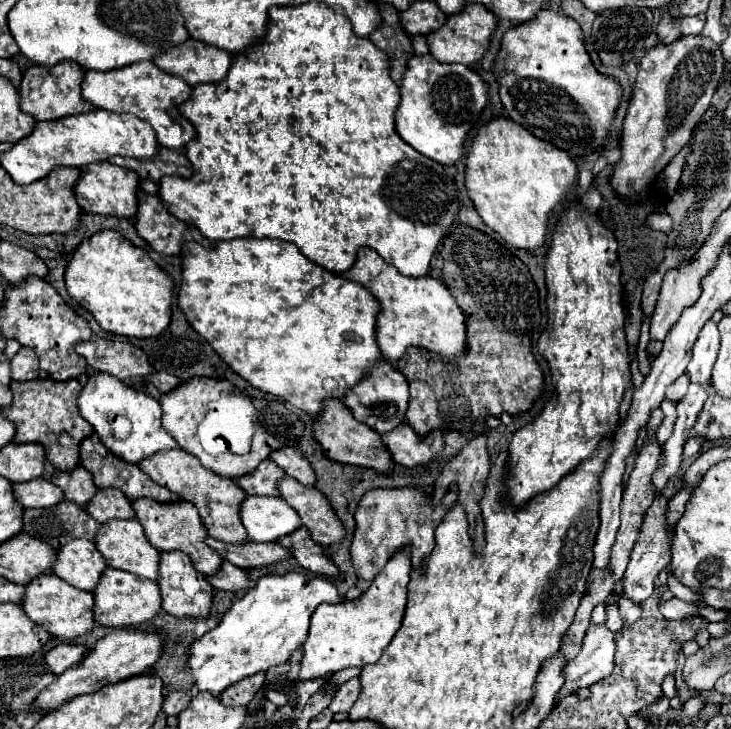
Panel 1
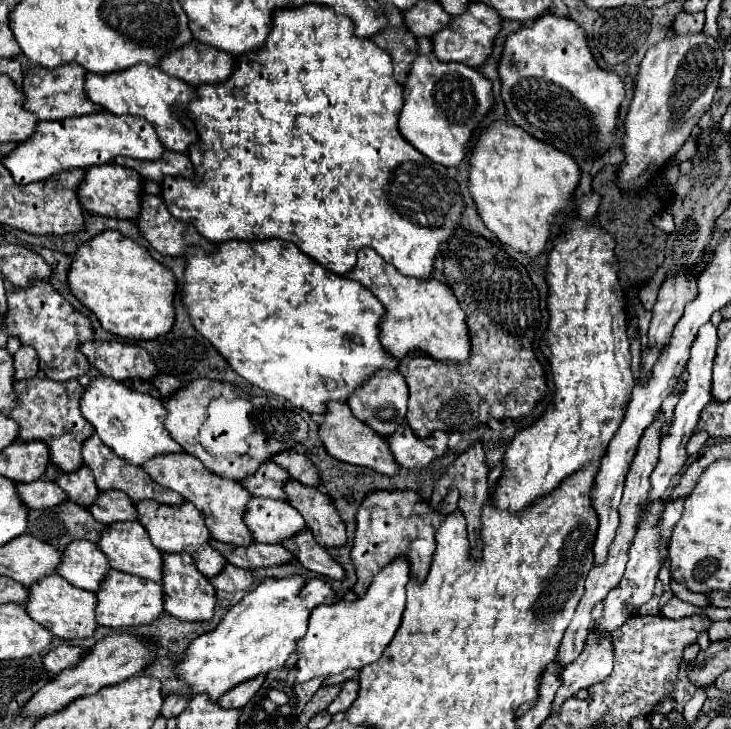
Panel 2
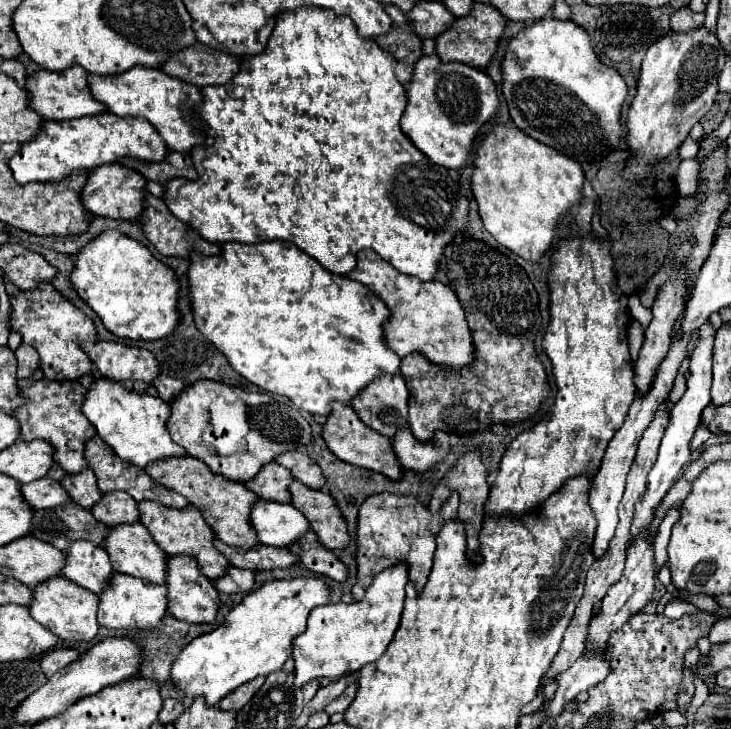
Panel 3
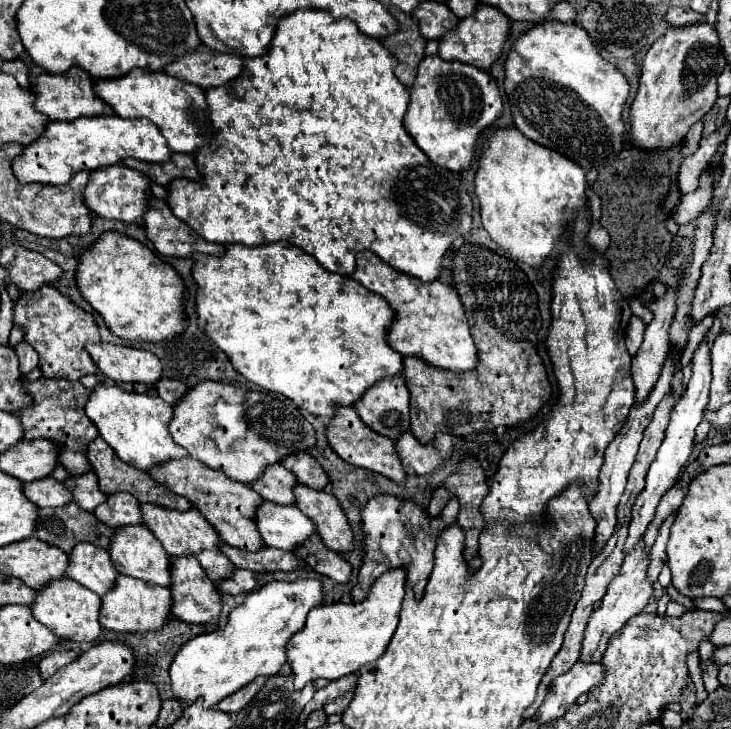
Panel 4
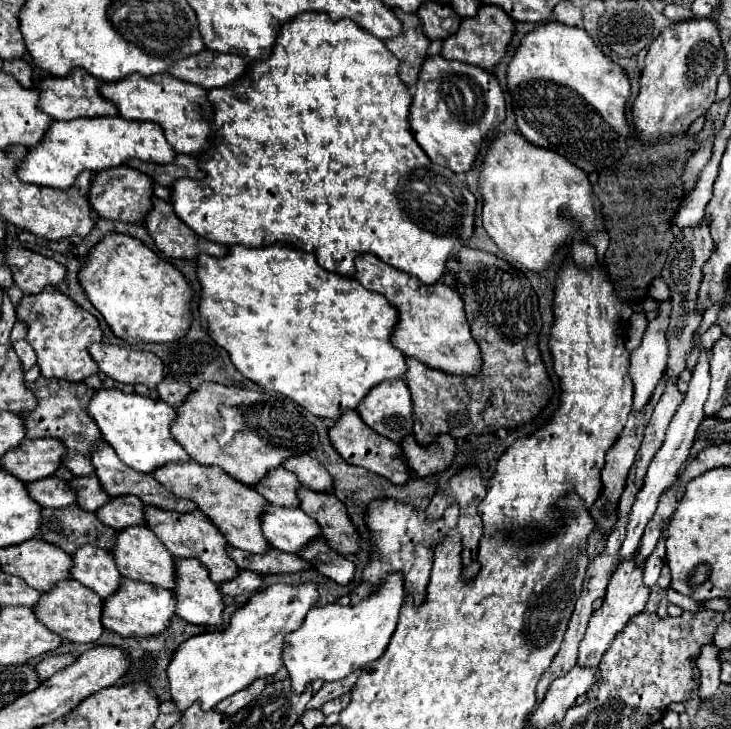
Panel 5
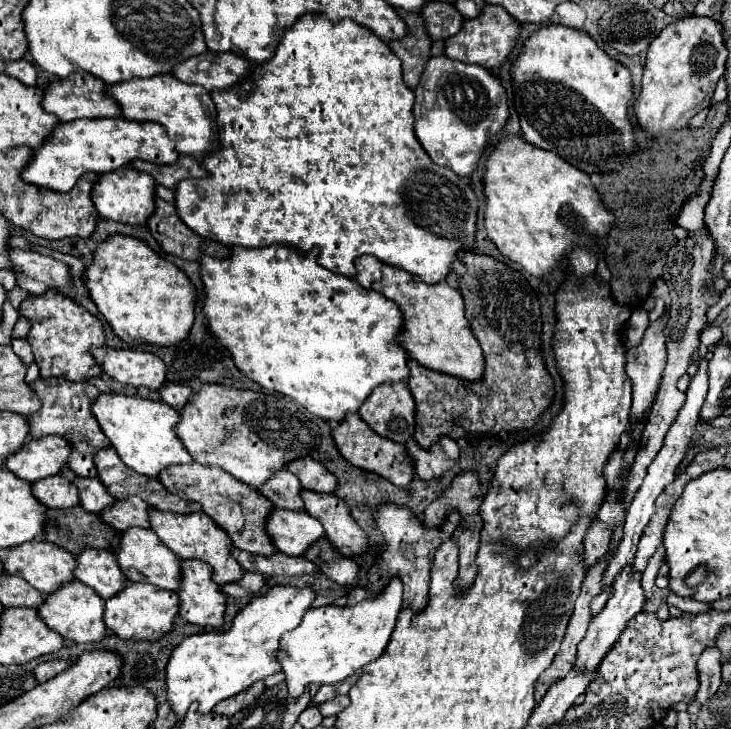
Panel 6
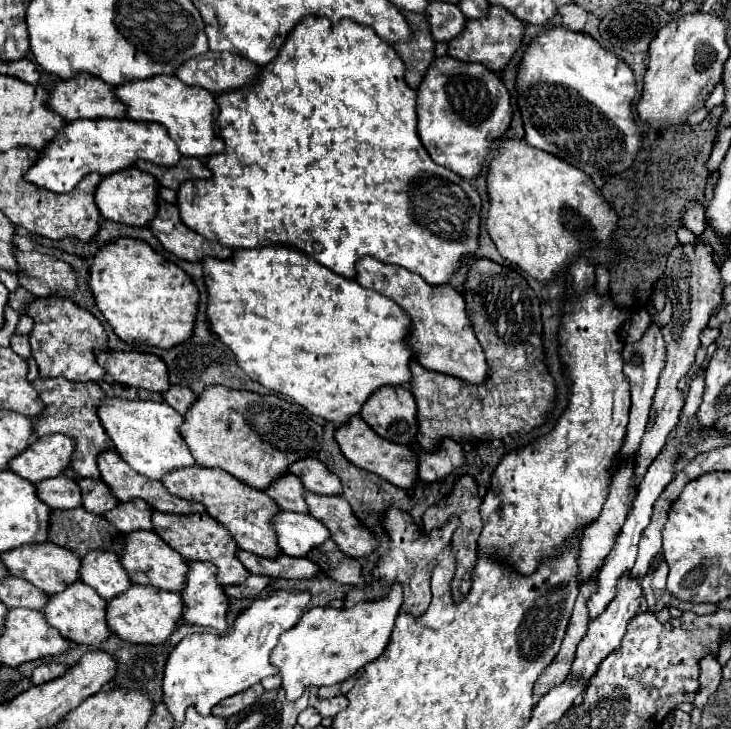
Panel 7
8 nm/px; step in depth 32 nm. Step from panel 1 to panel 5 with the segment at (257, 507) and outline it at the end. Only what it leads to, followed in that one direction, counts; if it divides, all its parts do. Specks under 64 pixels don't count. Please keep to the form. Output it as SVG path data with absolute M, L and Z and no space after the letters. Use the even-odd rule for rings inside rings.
M272 504L266 506L262 532L272 548L288 554L298 554L308 542L322 534L320 524L300 508L276 508Z

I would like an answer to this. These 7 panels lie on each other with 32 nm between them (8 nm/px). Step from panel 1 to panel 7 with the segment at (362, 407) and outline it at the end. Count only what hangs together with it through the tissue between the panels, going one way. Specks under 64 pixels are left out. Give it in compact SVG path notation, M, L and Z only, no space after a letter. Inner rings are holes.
M380 388L366 400L360 416L378 436L396 444L414 444L416 402L408 388Z

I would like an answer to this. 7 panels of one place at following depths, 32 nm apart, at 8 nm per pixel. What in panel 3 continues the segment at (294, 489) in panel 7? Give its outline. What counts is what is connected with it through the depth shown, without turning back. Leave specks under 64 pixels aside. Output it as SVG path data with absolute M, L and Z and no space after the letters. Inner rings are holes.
M272 462L272 464L266 464L260 470L260 476L256 476L256 480L250 480L246 486L264 500L290 504L292 502L292 494L290 494L292 482L294 482L294 478L292 478L290 470Z

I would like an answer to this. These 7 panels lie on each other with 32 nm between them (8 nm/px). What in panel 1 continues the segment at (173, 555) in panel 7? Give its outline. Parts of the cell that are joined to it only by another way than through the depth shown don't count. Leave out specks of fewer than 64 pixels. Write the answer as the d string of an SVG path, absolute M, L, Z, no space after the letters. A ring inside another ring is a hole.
M110 520L108 524L100 526L100 536L96 538L96 546L106 558L110 568L118 568L142 578L158 580L160 578L160 552L146 540L144 528L136 520Z

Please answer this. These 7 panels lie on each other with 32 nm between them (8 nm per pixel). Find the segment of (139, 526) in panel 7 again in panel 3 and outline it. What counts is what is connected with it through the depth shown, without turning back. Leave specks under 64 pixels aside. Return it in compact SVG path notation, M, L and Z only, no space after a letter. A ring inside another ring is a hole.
M112 492L104 494L104 500L92 508L92 514L96 520L108 524L110 528L118 524L134 524L140 522L140 512L138 512L138 502L128 496L128 492Z

